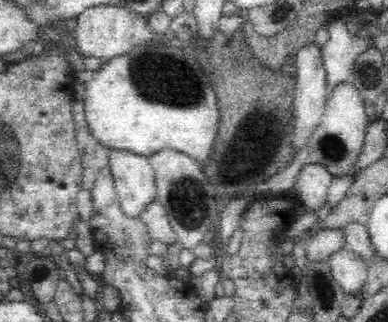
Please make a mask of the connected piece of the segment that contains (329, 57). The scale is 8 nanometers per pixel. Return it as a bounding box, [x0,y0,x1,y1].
[319,20,371,96]

